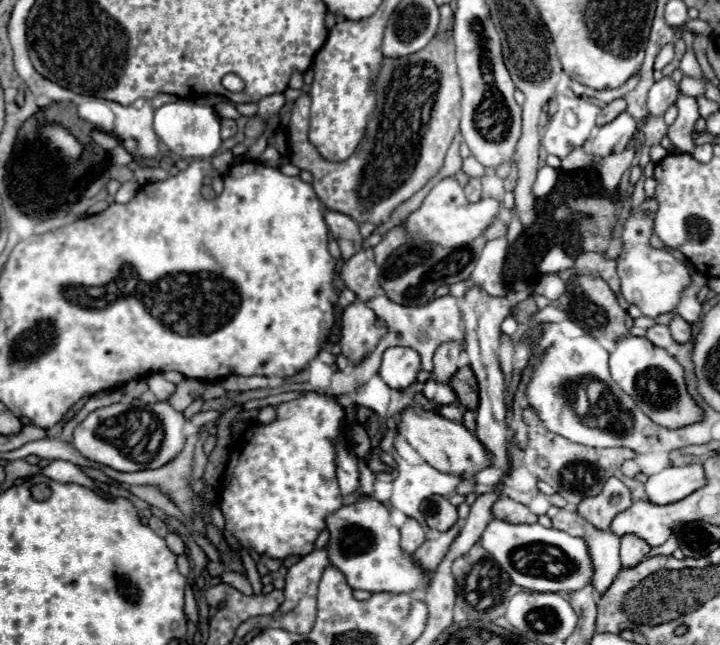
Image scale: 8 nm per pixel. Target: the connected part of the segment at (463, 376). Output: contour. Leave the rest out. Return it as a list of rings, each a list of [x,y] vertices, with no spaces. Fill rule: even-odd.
[[[470,367],[458,369],[456,375],[450,379],[450,387],[456,391],[458,405],[468,411],[474,411],[478,407],[478,383]]]

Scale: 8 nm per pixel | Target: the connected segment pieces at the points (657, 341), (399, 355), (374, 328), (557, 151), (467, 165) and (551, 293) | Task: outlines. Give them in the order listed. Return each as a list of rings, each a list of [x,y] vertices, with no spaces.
[[[654,325],[654,327],[650,327],[646,337],[648,337],[656,347],[664,347],[664,349],[668,349],[668,347],[674,343],[674,339],[672,339],[672,335],[670,335],[670,331],[668,331],[666,325]]]
[[[390,347],[382,355],[382,365],[378,375],[392,387],[392,389],[406,389],[416,381],[416,373],[420,371],[420,355],[410,347]]]
[[[356,299],[342,313],[342,337],[340,337],[342,355],[346,355],[350,363],[358,363],[370,351],[374,351],[378,339],[384,333],[386,329],[376,325],[374,311],[368,309],[364,301]]]
[[[558,95],[558,111],[552,115],[548,129],[544,133],[542,145],[550,155],[564,159],[570,151],[584,145],[594,127],[596,117],[600,113],[598,105],[592,105],[580,97]]]
[[[474,157],[464,159],[462,171],[464,171],[464,173],[468,173],[470,177],[476,177],[476,179],[482,179],[482,177],[484,177],[484,167],[482,167]]]
[[[557,274],[542,275],[538,285],[534,287],[534,293],[546,295],[548,299],[558,299],[562,291],[564,291],[564,282]]]

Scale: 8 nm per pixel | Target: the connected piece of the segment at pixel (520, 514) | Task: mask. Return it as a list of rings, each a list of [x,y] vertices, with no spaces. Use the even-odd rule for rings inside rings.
[[[500,495],[498,501],[494,503],[492,517],[508,521],[508,523],[536,523],[538,521],[538,517],[526,505],[518,503],[506,495]]]

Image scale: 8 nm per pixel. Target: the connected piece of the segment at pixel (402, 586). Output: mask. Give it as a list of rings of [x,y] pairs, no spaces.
[[[356,497],[354,503],[342,505],[334,515],[326,519],[330,529],[330,563],[338,567],[352,589],[364,591],[388,591],[388,593],[414,593],[426,591],[430,573],[416,563],[414,555],[408,555],[400,547],[400,531],[390,519],[390,511],[374,497]]]

